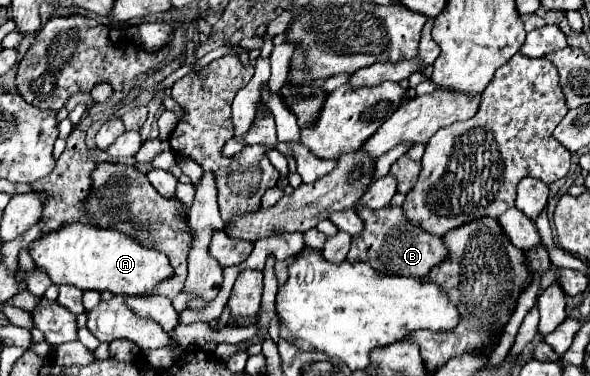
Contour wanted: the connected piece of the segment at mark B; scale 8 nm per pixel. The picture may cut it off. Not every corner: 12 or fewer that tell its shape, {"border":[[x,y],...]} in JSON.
{"border":[[402,207],[356,209],[364,231],[350,259],[378,273],[424,277],[446,259],[444,241]]}

